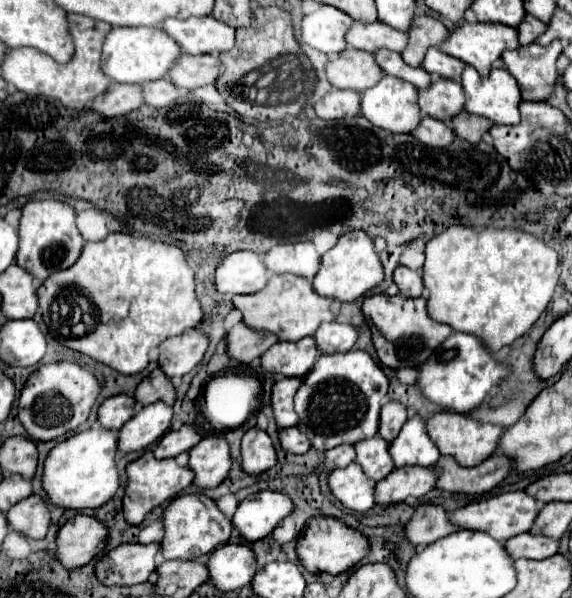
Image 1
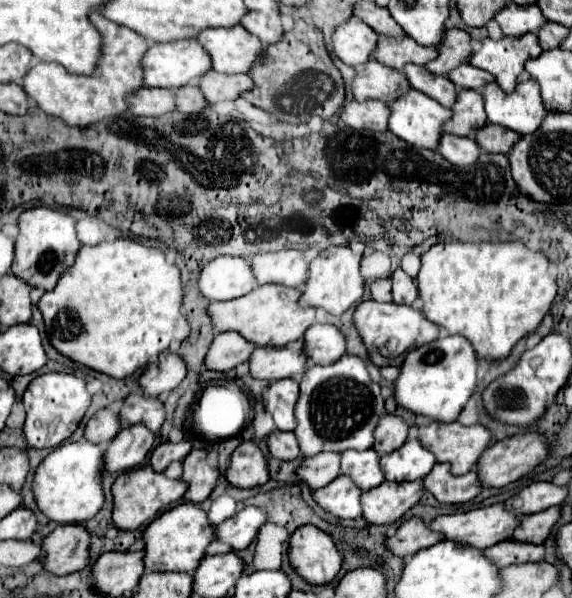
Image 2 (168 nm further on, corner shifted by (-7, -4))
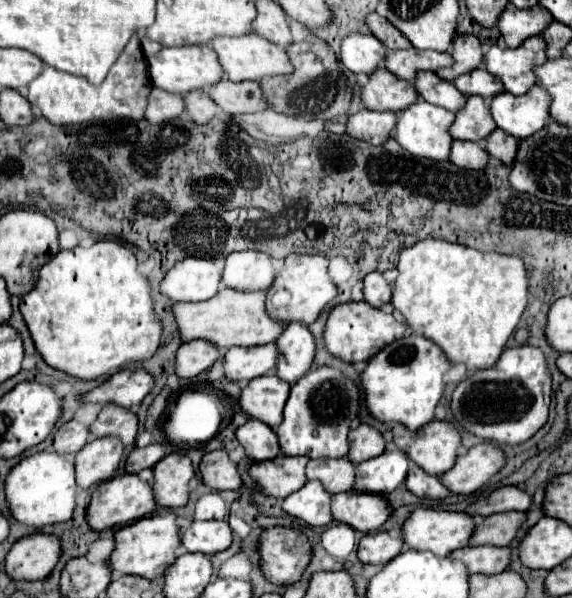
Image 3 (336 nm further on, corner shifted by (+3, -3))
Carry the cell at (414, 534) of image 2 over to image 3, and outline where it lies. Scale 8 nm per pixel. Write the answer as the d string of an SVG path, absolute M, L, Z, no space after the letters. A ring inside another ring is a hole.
M389 532L365 534L361 538L357 556L363 564L387 564L397 554L401 554L403 546L403 538L393 538Z

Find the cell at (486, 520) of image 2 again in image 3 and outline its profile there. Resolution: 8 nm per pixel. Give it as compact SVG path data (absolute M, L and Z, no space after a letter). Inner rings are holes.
M417 508L403 524L403 540L405 546L413 550L431 550L439 556L447 556L457 548L469 544L471 536L477 530L479 520L465 512L447 512L447 510L433 510L433 508Z

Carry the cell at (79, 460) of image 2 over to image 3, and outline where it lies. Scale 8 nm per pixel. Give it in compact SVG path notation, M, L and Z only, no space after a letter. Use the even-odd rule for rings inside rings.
M45 450L23 458L9 472L5 480L5 494L13 518L17 518L21 524L41 528L47 524L59 524L71 520L77 498L73 456L61 456L55 450Z

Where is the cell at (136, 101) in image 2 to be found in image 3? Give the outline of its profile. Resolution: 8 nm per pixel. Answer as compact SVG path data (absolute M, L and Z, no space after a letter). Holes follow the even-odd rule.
M151 88L151 94L147 96L147 110L145 118L153 124L171 120L171 116L183 114L183 96L165 92L161 88Z

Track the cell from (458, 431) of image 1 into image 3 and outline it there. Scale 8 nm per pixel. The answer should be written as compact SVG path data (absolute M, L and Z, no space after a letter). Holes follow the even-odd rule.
M433 420L425 428L411 432L403 424L393 426L393 442L407 452L409 460L433 476L441 476L453 468L461 434L451 422Z

